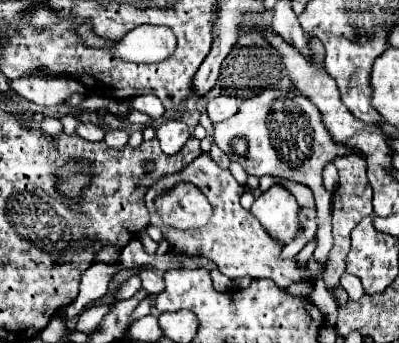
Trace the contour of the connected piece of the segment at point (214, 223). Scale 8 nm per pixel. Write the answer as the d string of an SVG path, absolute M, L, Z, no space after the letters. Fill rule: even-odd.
M202 153L193 161L189 163L189 167L185 171L180 171L173 175L173 181L167 181L167 177L163 177L163 181L157 181L151 185L145 193L145 205L151 213L151 225L157 225L165 239L169 241L171 249L183 257L209 257L217 269L227 275L229 279L239 279L239 277L253 277L253 279L261 279L261 277L269 277L273 279L279 287L289 287L291 283L309 277L315 279L319 273L319 265L311 259L309 261L309 269L303 273L297 269L295 259L281 259L281 245L275 243L269 233L261 227L261 223L257 223L257 217L251 215L251 211L243 209L239 199L243 195L245 187L237 181L233 181L231 171L221 169L211 157L209 153ZM189 182L195 185L201 185L205 197L211 201L213 205L213 217L209 219L209 223L201 229L189 229L189 231L181 231L181 229L169 229L163 223L159 223L159 215L155 213L154 200L159 193L165 189L171 189L177 183ZM233 183L235 183L235 193L233 193ZM243 231L243 241L237 241L241 237Z

